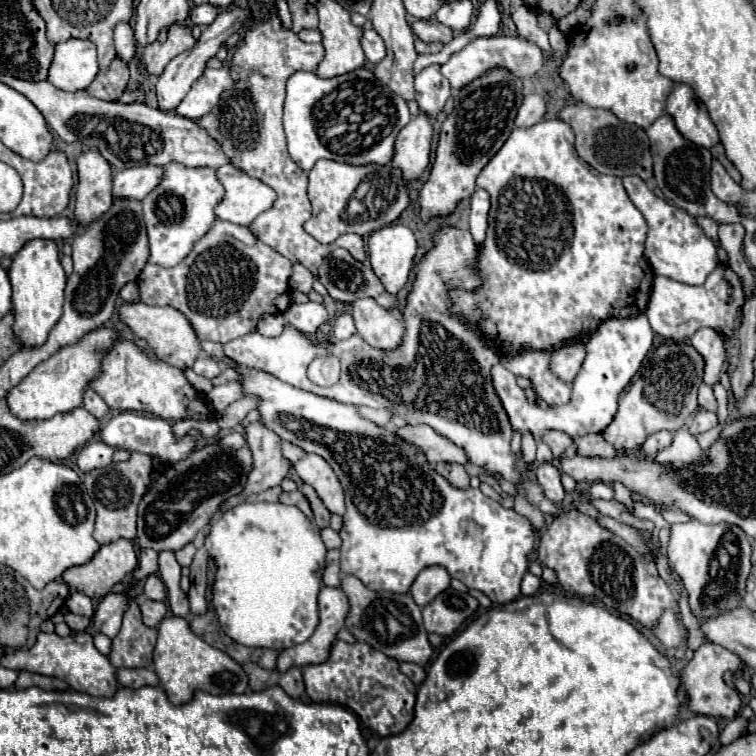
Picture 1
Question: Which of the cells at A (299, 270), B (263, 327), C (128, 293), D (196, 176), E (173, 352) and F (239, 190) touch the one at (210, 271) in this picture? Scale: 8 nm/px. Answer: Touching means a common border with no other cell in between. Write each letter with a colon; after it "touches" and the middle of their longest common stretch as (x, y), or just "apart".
A: touches (289, 277)
B: touches (267, 313)
C: touches (138, 290)
D: touches (188, 252)
E: touches (178, 311)
F: touches (231, 222)

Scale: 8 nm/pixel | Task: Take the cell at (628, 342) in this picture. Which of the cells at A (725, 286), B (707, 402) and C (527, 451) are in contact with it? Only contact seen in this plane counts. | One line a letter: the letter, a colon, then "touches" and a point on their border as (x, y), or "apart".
A: touches (649, 323)
B: apart
C: touches (530, 433)

